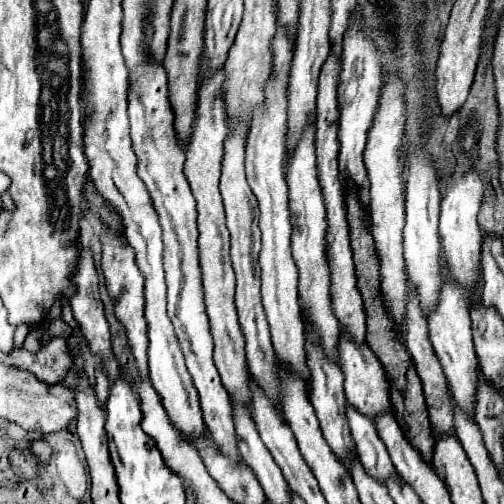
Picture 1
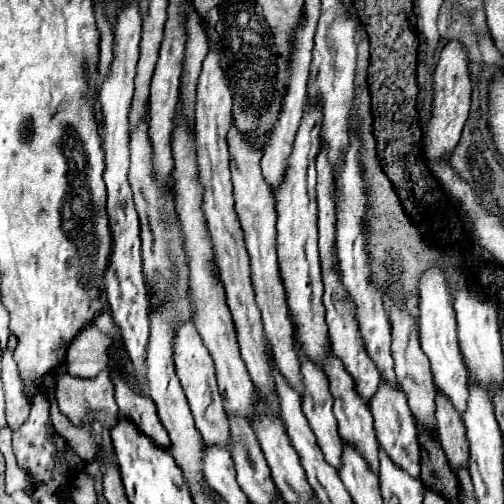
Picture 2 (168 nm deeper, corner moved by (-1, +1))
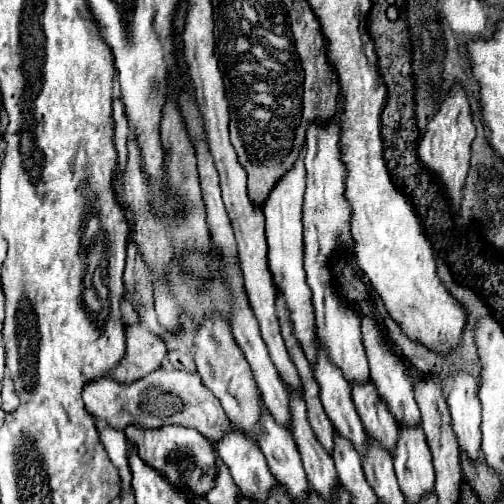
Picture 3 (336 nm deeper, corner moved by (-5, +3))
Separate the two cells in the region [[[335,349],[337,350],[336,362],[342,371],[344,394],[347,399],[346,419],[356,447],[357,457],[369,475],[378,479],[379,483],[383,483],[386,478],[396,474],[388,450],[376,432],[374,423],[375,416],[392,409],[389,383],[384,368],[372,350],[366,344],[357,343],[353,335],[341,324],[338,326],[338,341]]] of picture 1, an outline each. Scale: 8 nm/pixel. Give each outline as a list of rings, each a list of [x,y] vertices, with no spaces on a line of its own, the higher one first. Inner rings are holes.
[[[341,324],[338,326],[337,365],[343,376],[344,394],[347,402],[358,411],[374,420],[381,412],[391,410],[389,383],[384,368],[366,344],[357,343],[353,335]]]
[[[348,402],[345,409],[357,457],[369,475],[378,479],[379,483],[385,482],[385,479],[395,475],[396,471],[388,450],[376,432],[374,420],[358,411]]]

